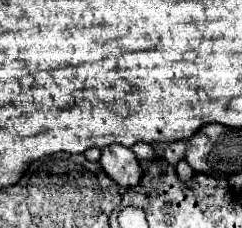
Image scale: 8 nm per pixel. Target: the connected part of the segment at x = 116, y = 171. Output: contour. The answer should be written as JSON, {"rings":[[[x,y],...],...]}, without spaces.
{"rings":[[[112,144],[110,148],[104,148],[100,164],[102,164],[104,172],[118,186],[130,188],[130,186],[136,186],[140,182],[140,178],[142,178],[140,162],[138,162],[136,154],[130,148],[126,148],[126,146]]]}

